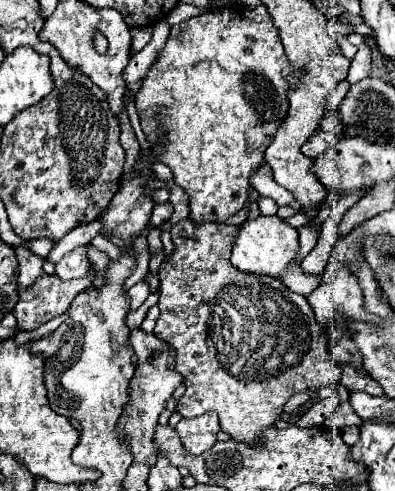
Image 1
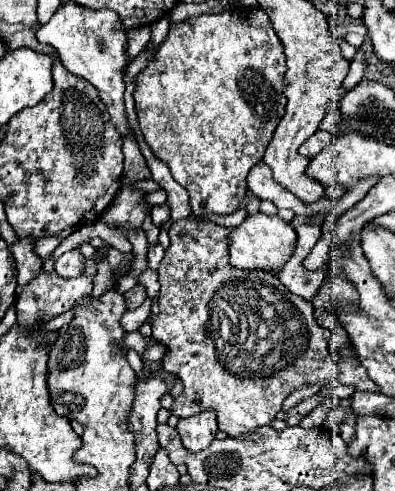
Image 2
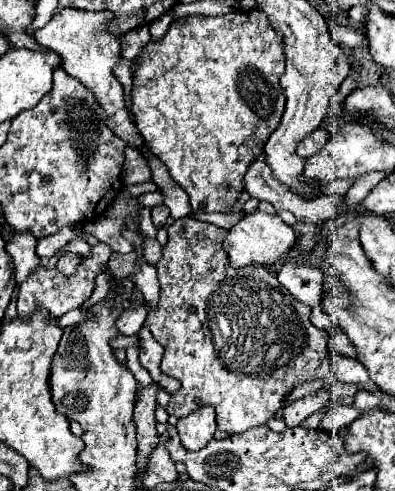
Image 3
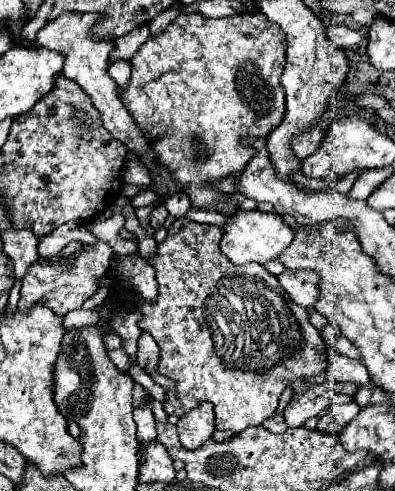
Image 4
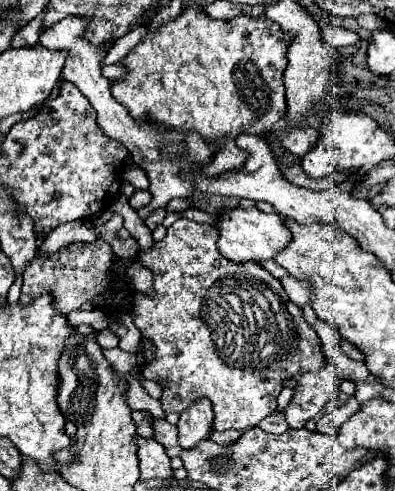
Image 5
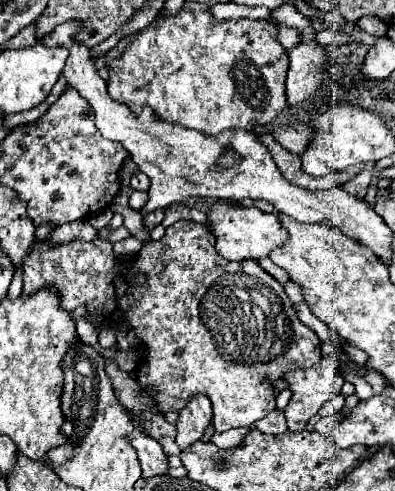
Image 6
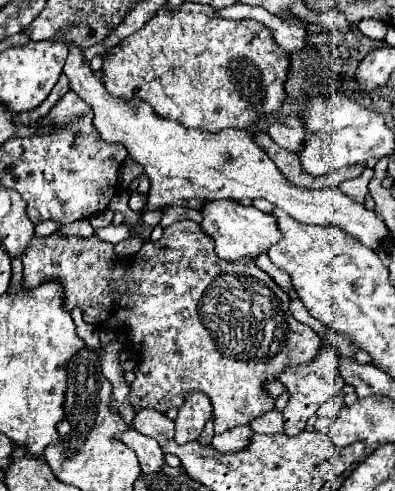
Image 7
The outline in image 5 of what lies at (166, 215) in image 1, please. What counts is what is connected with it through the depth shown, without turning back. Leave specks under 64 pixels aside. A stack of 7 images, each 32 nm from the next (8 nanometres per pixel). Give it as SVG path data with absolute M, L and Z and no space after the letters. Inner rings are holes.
M158 208L158 210L154 210L154 212L150 212L150 216L144 220L144 224L150 228L150 230L154 230L156 226L160 226L162 224L162 220L166 218L166 208Z

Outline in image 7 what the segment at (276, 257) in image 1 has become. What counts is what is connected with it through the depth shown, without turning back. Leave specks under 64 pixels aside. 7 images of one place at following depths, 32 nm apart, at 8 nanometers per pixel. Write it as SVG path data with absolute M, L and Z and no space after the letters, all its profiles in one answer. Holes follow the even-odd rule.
M212 200L202 206L202 222L200 228L206 236L214 240L214 252L222 260L240 260L244 256L256 258L262 252L268 252L272 244L280 240L280 230L276 226L276 218L272 214L264 214L254 206L242 206L236 200Z

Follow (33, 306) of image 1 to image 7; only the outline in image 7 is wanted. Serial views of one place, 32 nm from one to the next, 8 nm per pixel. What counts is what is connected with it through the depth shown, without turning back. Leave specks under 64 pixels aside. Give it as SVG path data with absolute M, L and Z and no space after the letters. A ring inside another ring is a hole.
M180 220L164 228L160 240L144 242L140 252L130 260L120 260L114 246L98 236L60 236L60 232L46 238L34 236L24 250L22 264L27 288L54 278L66 288L66 310L80 308L84 322L112 332L126 332L130 340L128 348L132 348L132 360L136 362L136 380L132 382L128 396L128 402L134 408L166 412L172 406L180 408L186 392L202 390L214 406L214 434L250 424L254 418L272 410L274 400L266 396L262 386L286 368L316 358L322 344L310 326L292 318L288 310L288 294L284 294L284 290L276 286L276 282L254 264L254 260L220 260L214 254L212 238L202 234L200 226L192 220ZM64 258L74 258L72 266L66 266Z

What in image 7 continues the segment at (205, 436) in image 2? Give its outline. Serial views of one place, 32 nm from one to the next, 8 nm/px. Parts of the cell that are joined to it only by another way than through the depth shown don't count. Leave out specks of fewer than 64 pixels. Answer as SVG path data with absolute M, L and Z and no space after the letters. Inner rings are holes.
M200 390L188 392L184 398L184 404L182 404L182 408L178 408L178 416L174 420L174 426L176 426L174 440L178 444L196 440L210 416L212 416L210 398Z

